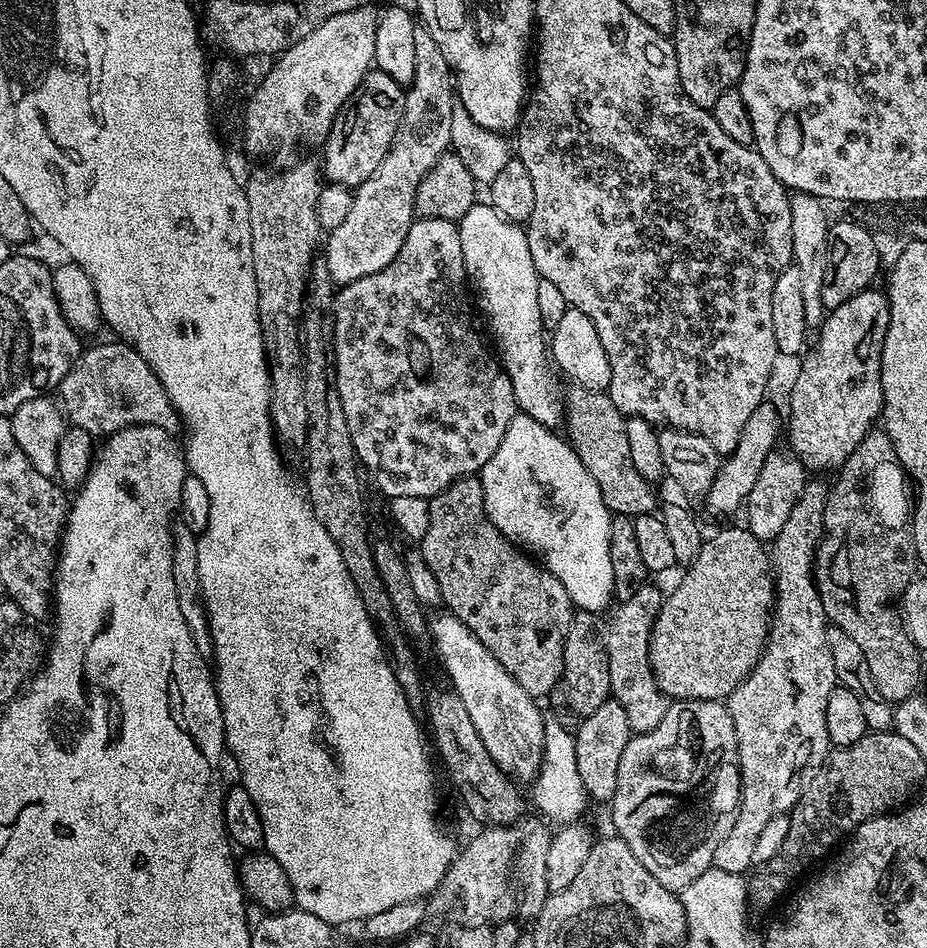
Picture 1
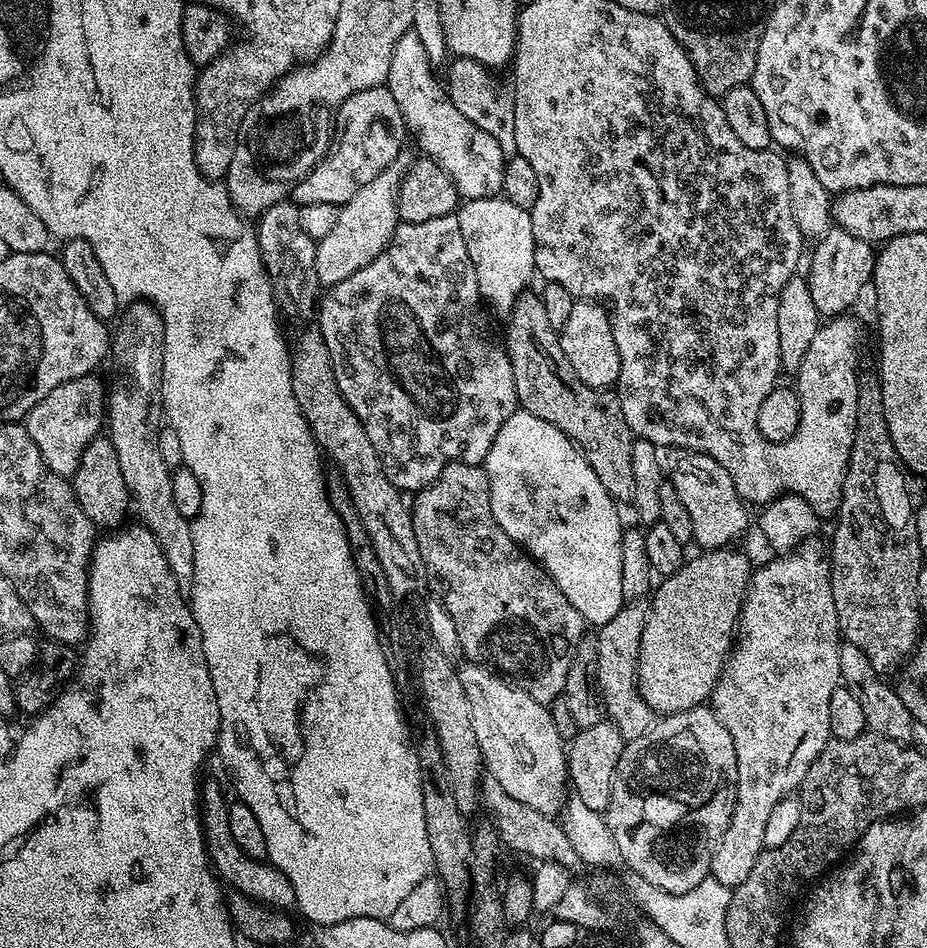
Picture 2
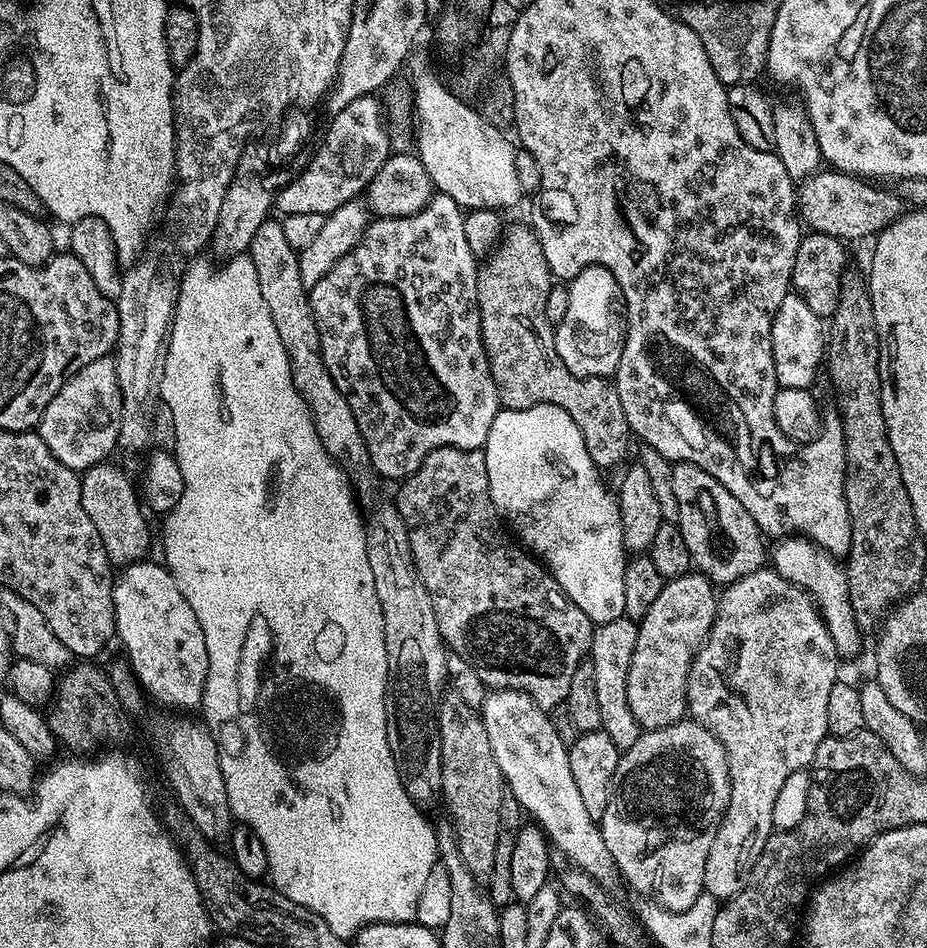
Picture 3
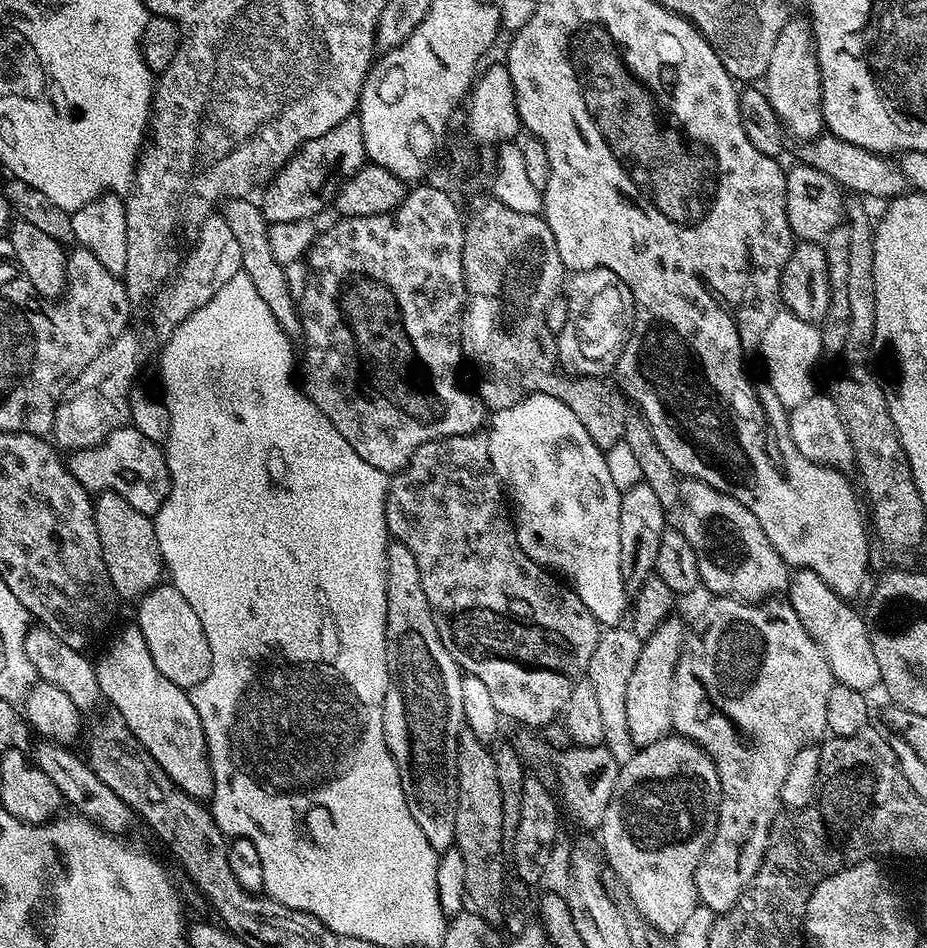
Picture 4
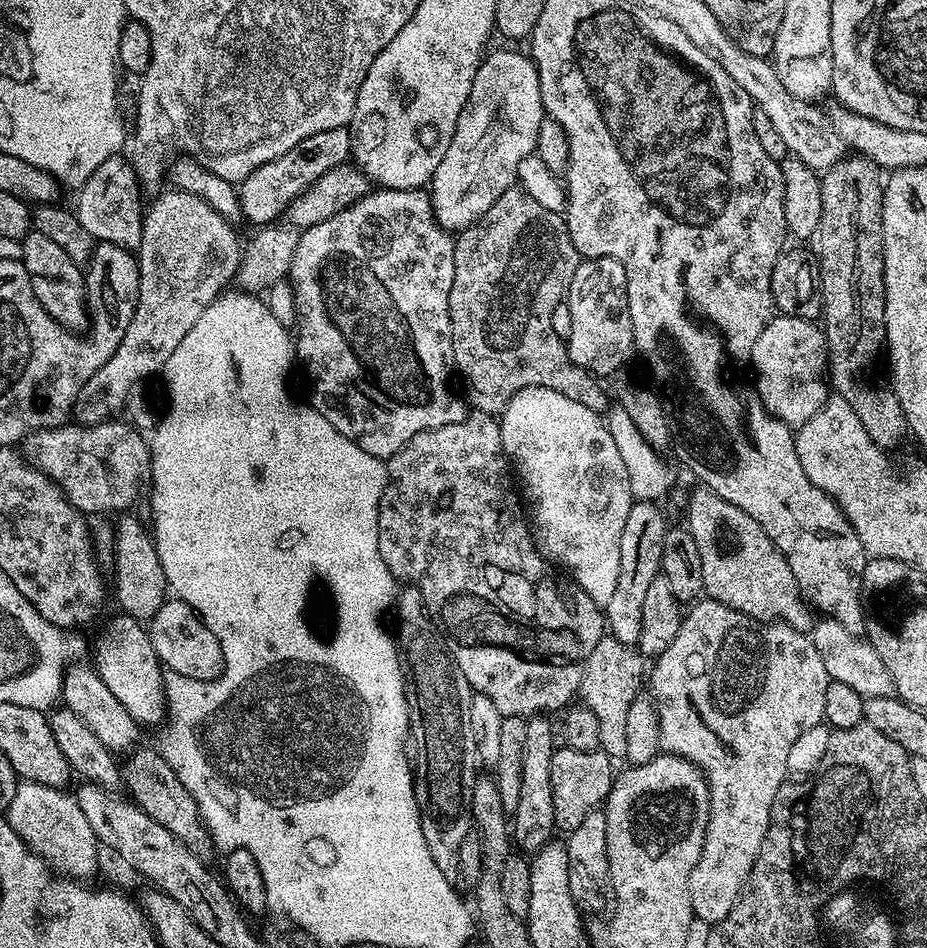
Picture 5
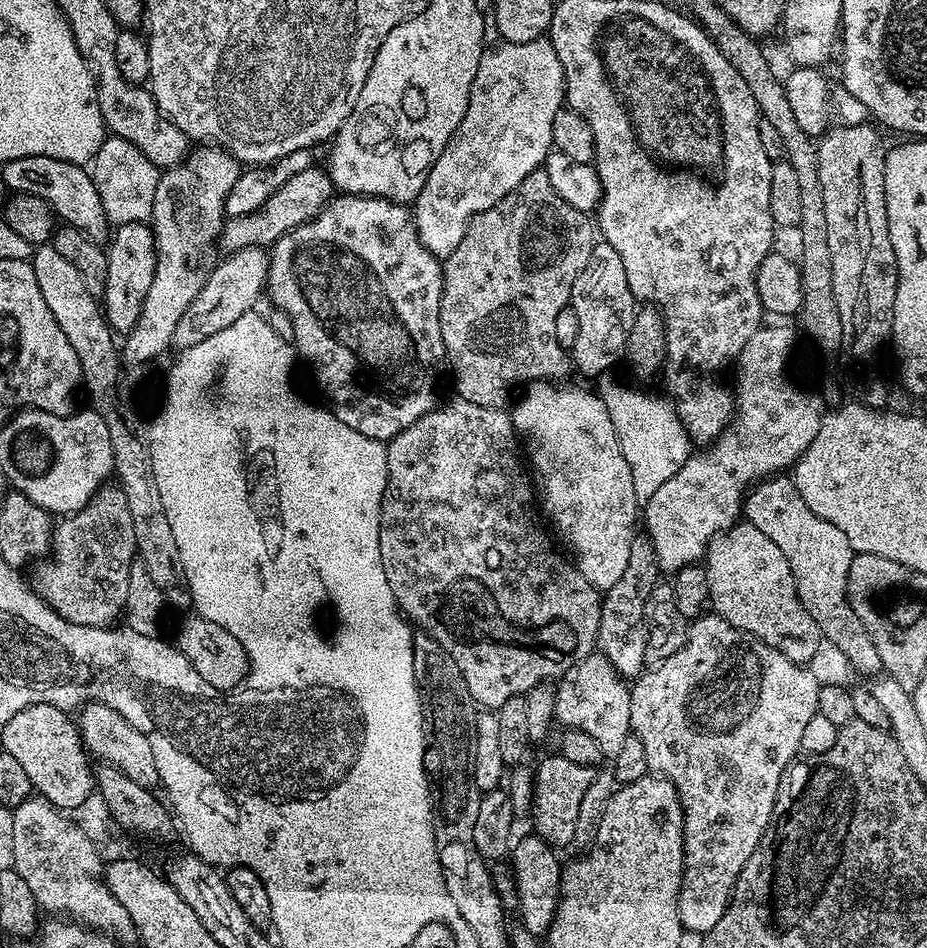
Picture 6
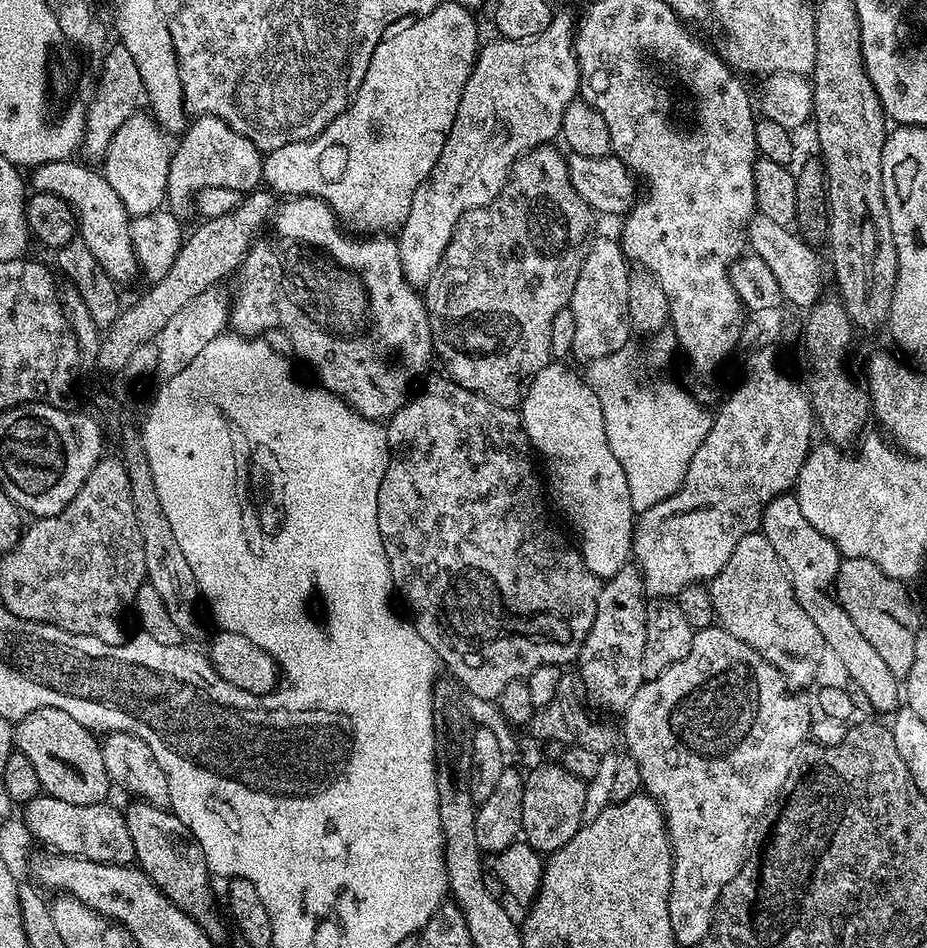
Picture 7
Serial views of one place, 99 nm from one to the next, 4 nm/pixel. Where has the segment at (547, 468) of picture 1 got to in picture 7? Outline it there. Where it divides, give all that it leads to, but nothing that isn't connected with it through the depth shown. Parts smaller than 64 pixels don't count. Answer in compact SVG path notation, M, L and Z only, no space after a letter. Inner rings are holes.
M549 362L531 377L528 386L524 405L519 405L518 411L520 419L524 421L524 433L528 436L529 444L538 453L542 464L544 459L544 464L548 467L547 487L548 484L552 487L553 498L560 503L561 510L572 519L572 524L580 535L580 555L583 556L589 570L601 578L618 574L618 570L625 568L630 560L634 513L628 498L626 476L622 474L622 466L618 458L614 458L614 452L608 445L602 408L592 385L574 369L567 368L564 364Z

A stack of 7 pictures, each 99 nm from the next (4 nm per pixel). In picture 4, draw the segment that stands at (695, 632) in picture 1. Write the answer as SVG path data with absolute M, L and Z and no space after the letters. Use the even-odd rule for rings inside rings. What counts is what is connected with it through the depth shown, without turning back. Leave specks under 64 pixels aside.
M668 616L660 623L658 630L654 630L654 634L643 637L638 663L634 665L634 674L630 674L630 683L626 685L626 723L630 729L630 738L634 738L637 748L650 746L673 731L674 674L686 639L686 624L677 616Z

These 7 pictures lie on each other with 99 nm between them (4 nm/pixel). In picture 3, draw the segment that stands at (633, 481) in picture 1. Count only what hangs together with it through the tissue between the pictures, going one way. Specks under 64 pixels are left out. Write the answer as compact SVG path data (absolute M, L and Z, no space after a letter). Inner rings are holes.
M509 223L491 253L490 259L492 261L489 264L479 265L476 297L480 307L480 329L484 339L484 349L488 355L492 377L498 386L501 405L514 410L522 410L539 404L562 406L562 410L566 410L566 414L574 418L574 426L582 430L586 450L590 450L590 458L596 463L597 468L607 470L615 464L623 465L624 455L628 452L630 433L626 414L622 414L622 402L618 398L615 383L602 376L570 374L562 358L558 358L554 326L546 318L546 298L554 286L554 277L546 262L546 256L542 254L542 246L539 238L536 237L535 230L527 223Z

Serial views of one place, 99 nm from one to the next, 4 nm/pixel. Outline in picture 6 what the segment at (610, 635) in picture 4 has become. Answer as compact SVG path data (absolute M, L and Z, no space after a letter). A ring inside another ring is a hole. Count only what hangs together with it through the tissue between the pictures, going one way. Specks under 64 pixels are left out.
M593 650L588 657L559 677L555 689L555 723L564 724L565 729L577 728L582 730L582 734L590 734L590 738L598 742L605 758L615 758L626 738L632 735L632 726L628 723L632 697L629 681L616 673L603 654Z

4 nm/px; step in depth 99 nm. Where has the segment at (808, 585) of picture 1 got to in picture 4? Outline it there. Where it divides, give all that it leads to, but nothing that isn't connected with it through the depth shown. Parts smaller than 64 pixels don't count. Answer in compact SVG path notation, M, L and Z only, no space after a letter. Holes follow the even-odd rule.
M716 596L701 610L700 617L693 624L690 624L690 631L684 641L684 649L680 652L680 657L676 663L676 673L674 674L672 726L679 735L702 746L712 756L720 779L720 813L716 823L716 832L712 835L712 841L708 843L708 848L704 852L703 858L698 862L698 870L694 874L694 882L698 890L698 901L711 912L717 914L728 912L738 902L738 898L742 898L742 894L748 889L748 884L754 878L768 845L768 835L772 829L772 823L774 823L782 808L780 802L782 782L786 779L786 770L790 770L790 762L794 762L794 754L798 754L800 748L813 747L828 732L826 697L830 694L833 683L832 671L822 654L822 650L816 645L814 638L806 630L806 626L802 626L798 614L794 614L794 610L787 599L769 598L756 603L737 600L731 596ZM704 700L708 703L710 711L721 712L732 724L696 724L696 708L702 707Z

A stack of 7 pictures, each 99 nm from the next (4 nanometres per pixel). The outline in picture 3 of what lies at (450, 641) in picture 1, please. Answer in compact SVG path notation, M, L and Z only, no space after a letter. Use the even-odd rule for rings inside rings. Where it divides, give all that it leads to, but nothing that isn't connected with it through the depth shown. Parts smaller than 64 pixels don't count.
M509 688L489 691L487 695L485 695L484 701L480 703L478 711L480 713L480 717L482 718L482 722L486 726L486 734L490 737L490 750L494 750L494 762L498 762L498 770L504 776L504 783L506 785L507 791L512 792L514 798L520 804L520 807L525 813L527 813L529 817L532 815L533 818L537 820L533 821L535 821L535 823L542 829L545 837L547 837L547 839L550 841L551 847L555 849L555 851L557 848L557 850L560 851L562 855L569 856L569 858L572 859L569 861L571 861L575 867L586 870L586 874L593 876L598 883L605 886L612 886L612 883L614 883L615 880L618 880L616 866L612 863L612 855L610 854L610 850L606 850L606 842L600 833L599 823L590 818L590 814L586 810L586 806L582 803L582 797L578 790L578 786L574 782L574 774L570 774L570 758L568 757L569 745L566 743L566 740L564 744L563 738L560 737L559 730L556 729L555 722L552 721L550 717L548 717L551 715L549 715L545 709L538 707L532 696L528 696L525 694L525 692L515 692Z

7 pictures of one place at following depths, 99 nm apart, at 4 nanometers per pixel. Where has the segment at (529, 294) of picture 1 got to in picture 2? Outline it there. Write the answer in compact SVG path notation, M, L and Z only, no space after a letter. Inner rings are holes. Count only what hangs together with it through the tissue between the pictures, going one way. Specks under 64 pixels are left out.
M499 194L477 200L465 199L455 215L458 226L462 226L466 254L470 254L470 262L474 262L481 301L489 309L497 308L501 314L511 312L516 299L524 295L536 272L536 243L531 211L514 206L514 202Z

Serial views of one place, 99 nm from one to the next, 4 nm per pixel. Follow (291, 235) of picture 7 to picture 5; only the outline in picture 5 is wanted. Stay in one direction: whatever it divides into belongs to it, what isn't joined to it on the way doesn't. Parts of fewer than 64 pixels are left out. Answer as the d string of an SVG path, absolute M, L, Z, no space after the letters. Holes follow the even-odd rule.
M380 188L369 191L354 206L334 214L334 218L326 218L326 222L318 222L318 226L310 226L300 232L297 250L294 251L290 271L292 289L296 299L297 331L294 336L294 352L304 364L308 364L308 376L312 379L311 407L316 409L338 434L350 438L366 454L374 454L387 461L389 456L398 454L414 438L414 434L434 430L438 426L446 426L454 422L462 422L469 415L470 408L465 397L452 389L454 365L452 363L452 323L450 322L450 286L454 286L454 246L453 233L436 221L432 209L432 197L424 188Z

